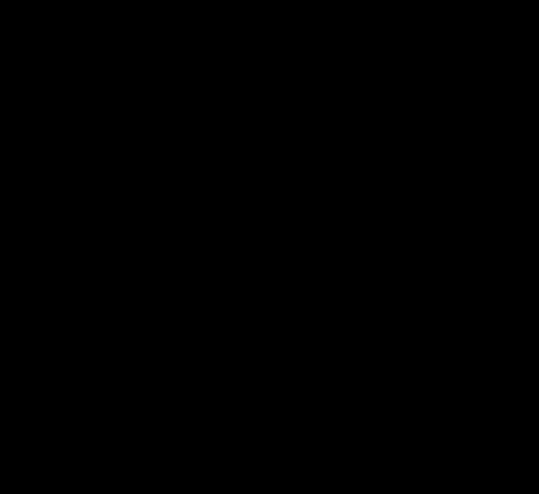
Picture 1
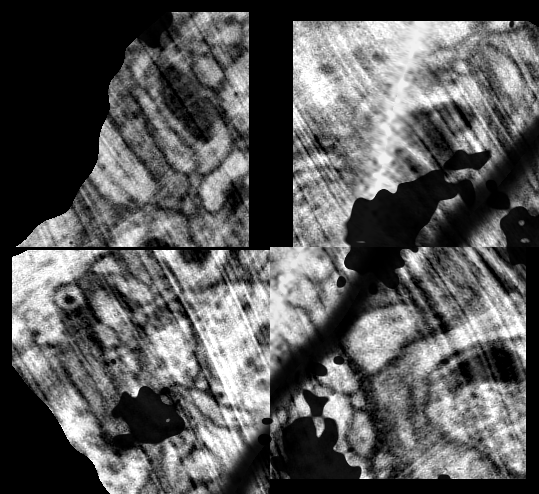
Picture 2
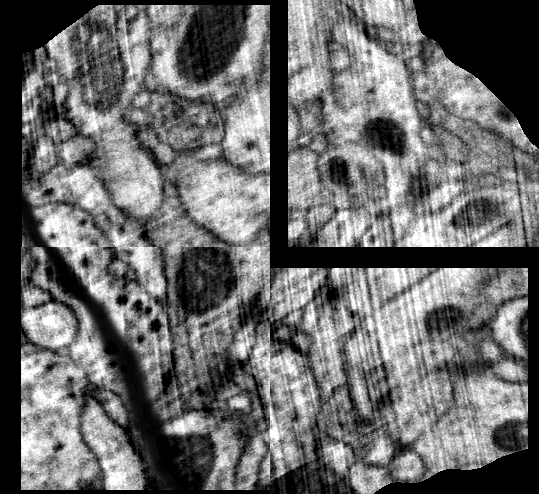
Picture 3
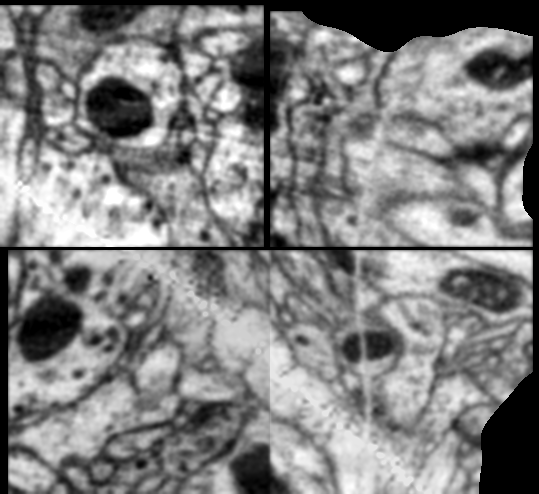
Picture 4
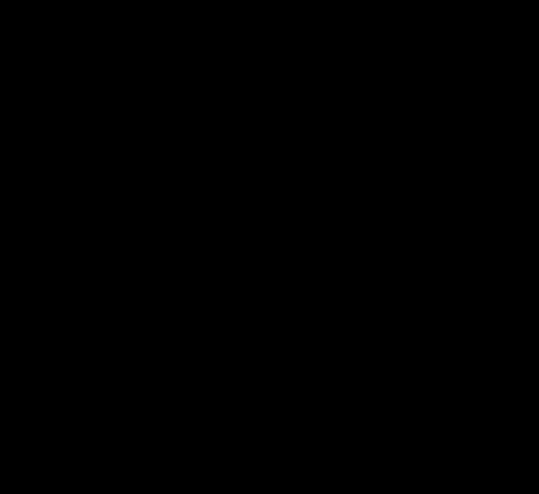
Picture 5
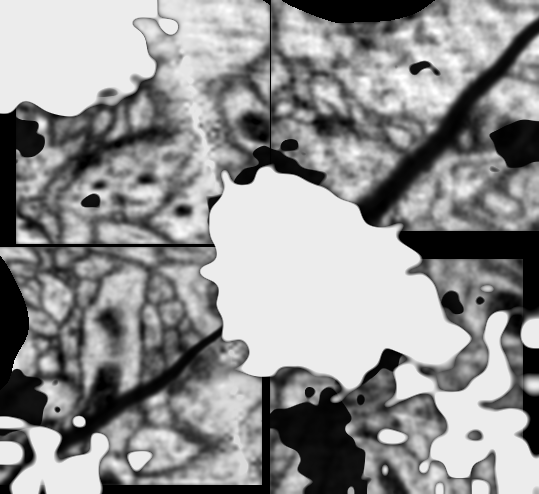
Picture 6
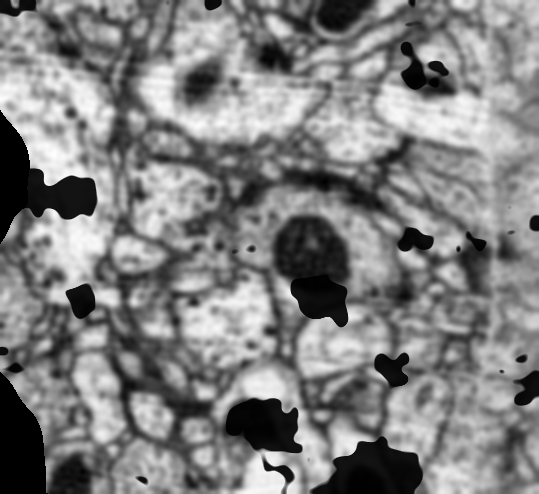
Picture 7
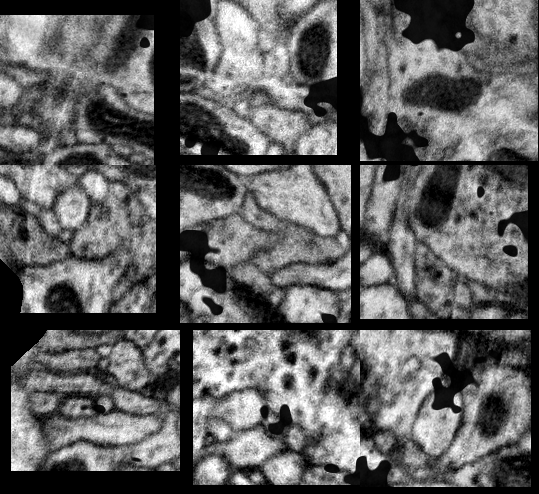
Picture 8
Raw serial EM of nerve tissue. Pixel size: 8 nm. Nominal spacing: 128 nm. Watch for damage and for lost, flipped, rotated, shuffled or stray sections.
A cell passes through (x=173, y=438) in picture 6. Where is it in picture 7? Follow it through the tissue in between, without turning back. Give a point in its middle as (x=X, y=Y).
(x=151, y=418)

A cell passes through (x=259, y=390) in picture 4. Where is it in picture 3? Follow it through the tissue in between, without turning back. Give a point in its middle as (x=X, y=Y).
(x=261, y=129)

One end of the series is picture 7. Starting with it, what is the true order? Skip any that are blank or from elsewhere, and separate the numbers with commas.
7, 3, 4, 8, 2, 6

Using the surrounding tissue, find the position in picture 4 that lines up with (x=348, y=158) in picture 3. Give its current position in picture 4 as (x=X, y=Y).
(x=363, y=363)

